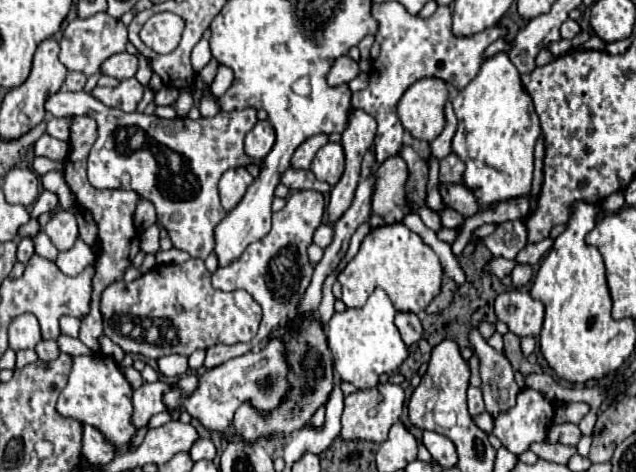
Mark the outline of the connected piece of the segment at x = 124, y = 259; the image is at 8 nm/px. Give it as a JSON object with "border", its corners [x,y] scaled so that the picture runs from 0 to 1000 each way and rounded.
{"border":[[[138,244],[129,248],[113,248],[110,252],[110,324],[107,324],[107,358],[101,358],[101,379],[110,396],[110,405],[119,417],[119,430],[126,443],[145,451],[151,477],[154,477],[154,549],[148,557],[148,587],[145,587],[145,638],[142,638],[142,663],[135,672],[129,672],[129,689],[126,689],[126,710],[123,718],[145,739],[148,748],[157,748],[157,714],[160,706],[160,667],[154,659],[154,642],[157,642],[157,621],[164,617],[164,608],[170,608],[173,600],[186,595],[195,587],[195,574],[201,570],[201,561],[208,557],[211,540],[217,536],[217,485],[208,472],[208,456],[211,443],[220,426],[217,413],[211,413],[211,405],[192,405],[192,400],[151,400],[138,388],[135,375],[135,337],[138,337],[138,320],[145,311],[145,303],[151,299],[154,282],[151,282],[151,256]]]}

